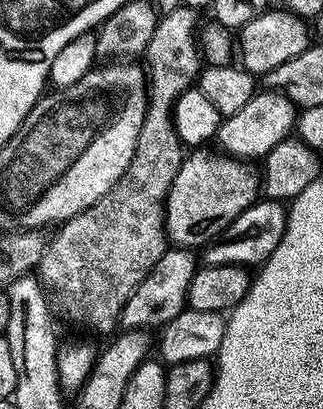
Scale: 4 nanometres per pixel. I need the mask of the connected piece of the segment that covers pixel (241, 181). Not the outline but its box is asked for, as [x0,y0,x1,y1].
[164,148,262,251]

